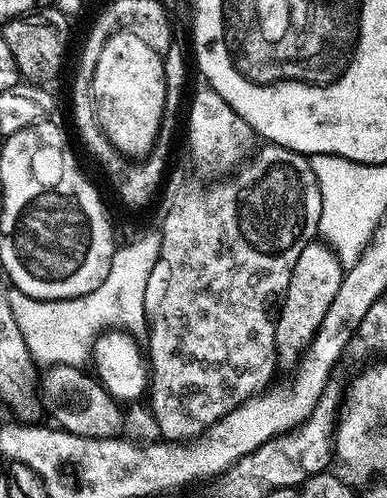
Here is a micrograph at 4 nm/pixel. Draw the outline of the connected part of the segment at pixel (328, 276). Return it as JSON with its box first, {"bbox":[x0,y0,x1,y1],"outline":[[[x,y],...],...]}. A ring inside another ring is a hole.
{"bbox":[274,241,346,364],"outline":[[[315,241],[309,246],[301,245],[296,250],[296,258],[292,262],[292,271],[285,284],[282,301],[278,306],[278,317],[275,319],[274,354],[277,359],[281,358],[282,361],[289,362],[289,364],[299,362],[300,355],[304,353],[307,346],[311,345],[316,330],[322,324],[327,306],[338,294],[339,285],[342,284],[346,271],[331,247],[323,241]]]}

